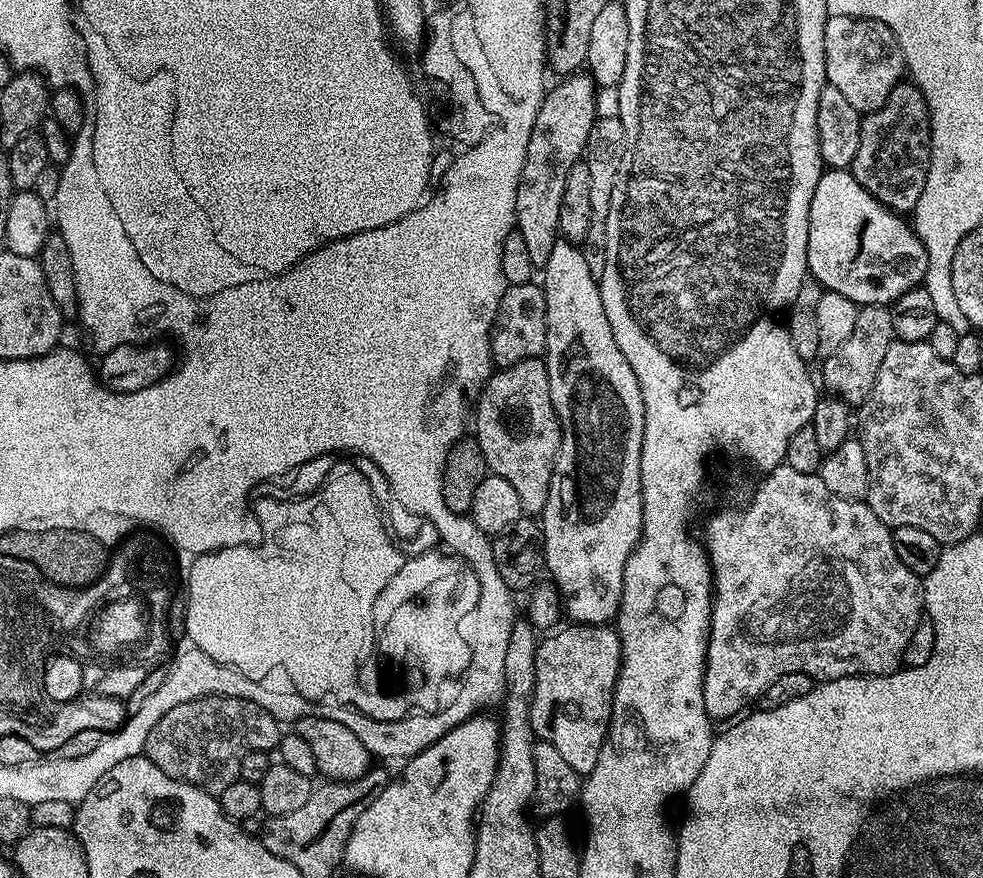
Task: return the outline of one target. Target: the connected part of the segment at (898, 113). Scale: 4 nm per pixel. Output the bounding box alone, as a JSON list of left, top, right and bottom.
[850,82,932,214]

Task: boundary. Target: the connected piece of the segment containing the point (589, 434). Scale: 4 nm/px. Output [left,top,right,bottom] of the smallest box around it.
[542,238,644,624]

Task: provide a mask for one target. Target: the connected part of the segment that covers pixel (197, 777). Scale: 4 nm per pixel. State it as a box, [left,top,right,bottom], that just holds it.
[143,696,282,794]

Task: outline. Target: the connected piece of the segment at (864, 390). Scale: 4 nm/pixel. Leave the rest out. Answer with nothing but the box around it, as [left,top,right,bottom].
[823,304,894,406]

